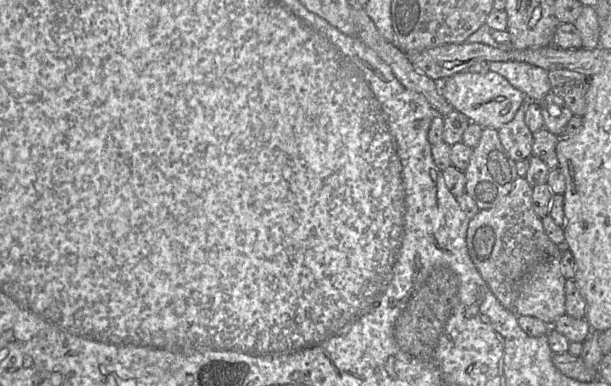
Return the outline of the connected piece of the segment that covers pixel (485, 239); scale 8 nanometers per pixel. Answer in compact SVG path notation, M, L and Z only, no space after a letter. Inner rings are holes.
M518 176L514 181L511 191L496 206L479 210L470 219L467 229L467 248L474 265L499 303L510 311L514 311L522 277L530 272L537 264L560 256L561 249L564 247L553 243L545 233L542 219L533 210L532 194L533 187L525 177Z

